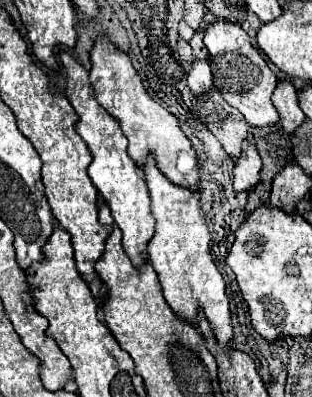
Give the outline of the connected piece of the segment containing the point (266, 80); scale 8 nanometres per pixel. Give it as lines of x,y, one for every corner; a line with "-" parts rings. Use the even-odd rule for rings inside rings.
219,21
205,29
205,45
211,53
209,65
213,69
213,83
223,99
235,107
251,127
267,127
279,123
279,113
271,101
271,95
279,83
275,73
269,69
263,55
251,45
249,35
237,23

